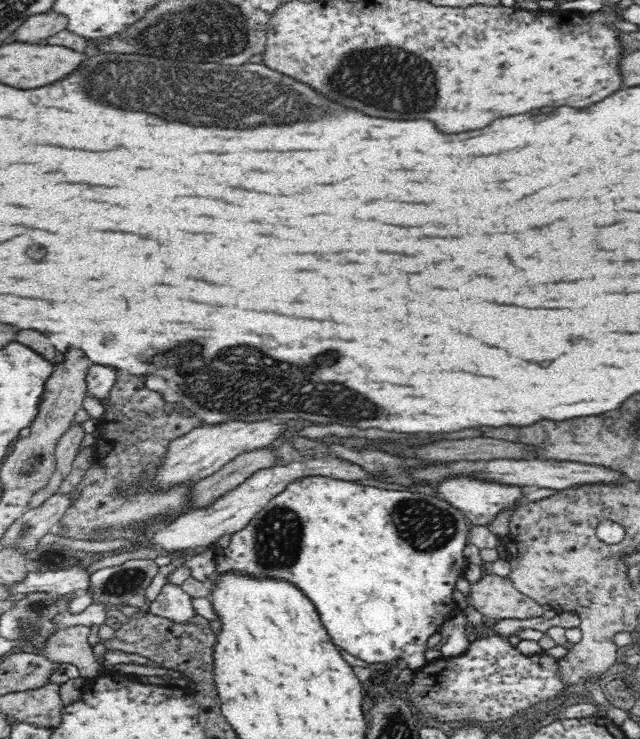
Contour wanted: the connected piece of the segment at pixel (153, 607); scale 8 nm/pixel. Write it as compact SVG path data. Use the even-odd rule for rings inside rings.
M168 581L150 603L148 612L160 618L186 624L191 616L196 615L190 599L191 596L182 590L181 585Z

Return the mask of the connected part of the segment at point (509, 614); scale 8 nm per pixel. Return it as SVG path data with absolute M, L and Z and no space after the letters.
M485 570L478 581L469 584L469 588L466 600L484 618L536 618L543 614L542 607L518 592L507 577Z

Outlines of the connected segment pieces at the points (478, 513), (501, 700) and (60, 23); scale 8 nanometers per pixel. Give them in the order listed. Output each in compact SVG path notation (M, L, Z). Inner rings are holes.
M460 476L440 484L440 498L458 508L471 525L486 527L497 512L512 505L525 490L522 486L504 486Z
M494 634L472 641L468 650L460 656L430 661L424 666L414 669L413 672L410 704L416 713L421 712L424 716L442 721L476 719L480 722L492 722L493 720L504 720L532 704L543 700L547 702L565 686L557 679L556 659L548 657L542 652L535 655L523 655L510 645L508 636Z
M48 11L26 19L12 31L7 42L36 44L48 39L68 26L68 19L62 15Z

